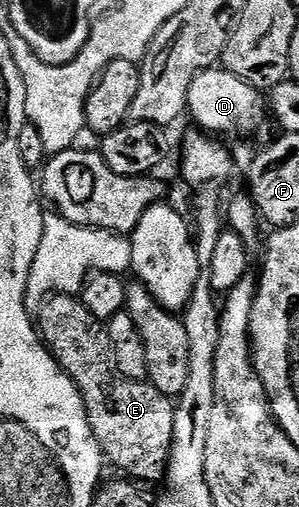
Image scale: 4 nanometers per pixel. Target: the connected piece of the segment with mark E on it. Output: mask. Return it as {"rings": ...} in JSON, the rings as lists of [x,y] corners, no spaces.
{"rings":[[[56,294],[44,300],[37,308],[37,327],[41,339],[51,351],[51,355],[62,366],[63,371],[70,376],[71,381],[79,387],[79,393],[83,395],[83,405],[87,408],[91,429],[104,457],[110,463],[112,460],[123,471],[120,473],[126,474],[136,481],[162,481],[166,477],[168,465],[171,463],[171,447],[175,438],[176,405],[173,403],[172,397],[166,396],[149,382],[117,378],[111,358],[109,334],[104,321],[91,314],[84,306],[82,299]]]}

